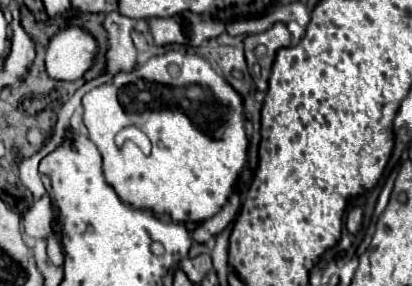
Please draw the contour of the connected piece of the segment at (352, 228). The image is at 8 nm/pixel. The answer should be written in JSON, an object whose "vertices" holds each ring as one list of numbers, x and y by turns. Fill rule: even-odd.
{"vertices":[[355,207,355,209,351,209,351,211,347,213,345,225,347,225,349,233,357,233,357,231,359,231,359,227,361,227,361,219,363,219,363,211,361,211,359,207]]}

